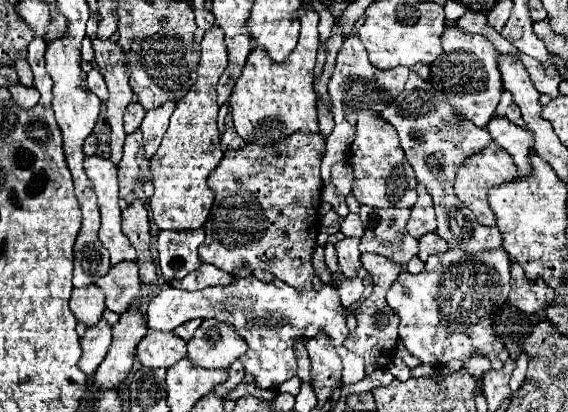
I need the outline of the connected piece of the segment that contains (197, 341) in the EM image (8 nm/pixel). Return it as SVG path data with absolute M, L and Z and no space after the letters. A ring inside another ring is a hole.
M206 319L198 327L194 339L188 343L188 357L198 367L206 369L228 369L248 345L234 333L226 323Z

